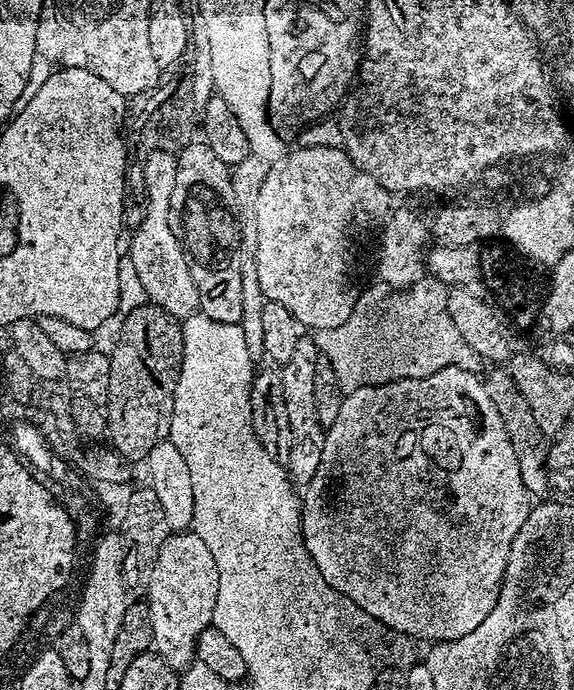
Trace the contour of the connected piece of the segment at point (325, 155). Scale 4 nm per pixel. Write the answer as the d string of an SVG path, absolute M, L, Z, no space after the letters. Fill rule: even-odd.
M312 144L309 148L285 151L279 160L271 161L266 182L262 182L262 191L258 194L254 217L254 274L258 278L258 286L262 286L265 300L278 302L290 310L290 314L294 314L297 324L311 330L342 326L342 322L350 318L362 291L361 285L356 285L356 279L360 276L360 259L364 256L364 247L371 240L373 243L374 233L383 225L393 203L391 200L394 200L393 193L374 182L370 174L363 172L348 157L343 147L335 147Z

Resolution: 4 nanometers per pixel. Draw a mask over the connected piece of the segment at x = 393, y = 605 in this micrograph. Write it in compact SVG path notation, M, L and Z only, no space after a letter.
M451 364L428 376L390 380L385 384L351 389L341 399L338 418L334 418L334 422L327 425L323 433L318 468L314 470L310 482L302 488L300 525L306 550L310 558L314 558L314 566L318 566L318 574L322 574L330 586L350 598L351 602L364 608L377 622L394 633L404 633L420 642L457 640L470 634L470 630L482 626L482 620L494 610L496 600L500 597L512 543L518 538L530 511L530 490L522 482L518 458L508 437L504 419L498 414L485 381L481 377L479 380L466 369L459 364Z

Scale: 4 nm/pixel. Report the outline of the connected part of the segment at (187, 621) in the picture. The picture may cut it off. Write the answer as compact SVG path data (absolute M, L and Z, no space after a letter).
M176 530L168 535L161 539L160 547L156 550L156 558L150 565L146 603L150 610L152 648L171 668L183 670L193 663L198 634L212 624L214 606L218 598L218 566L214 566L214 556L210 554L210 550L206 550L206 544L202 542L202 538L198 538L196 532Z

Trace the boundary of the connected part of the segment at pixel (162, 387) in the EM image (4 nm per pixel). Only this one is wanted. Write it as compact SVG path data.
M143 302L132 308L124 316L120 324L120 333L110 347L110 386L106 397L106 436L112 439L110 448L121 461L147 461L150 450L168 431L168 423L172 421L174 410L174 390L176 389L176 373L180 367L180 351L182 340L181 321L151 302Z

